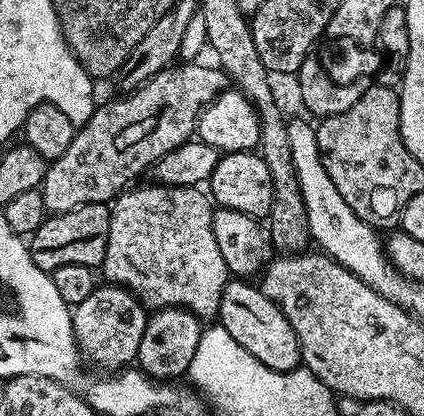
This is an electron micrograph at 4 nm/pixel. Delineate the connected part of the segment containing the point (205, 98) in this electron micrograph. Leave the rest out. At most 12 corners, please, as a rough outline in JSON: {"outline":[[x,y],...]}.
{"outline":[[170,66],[94,107],[45,169],[46,213],[109,204],[227,88]]}

